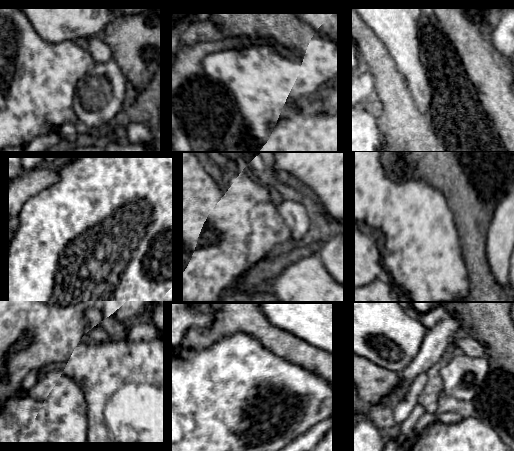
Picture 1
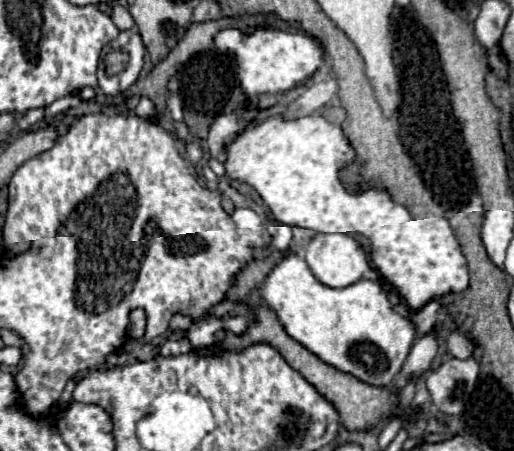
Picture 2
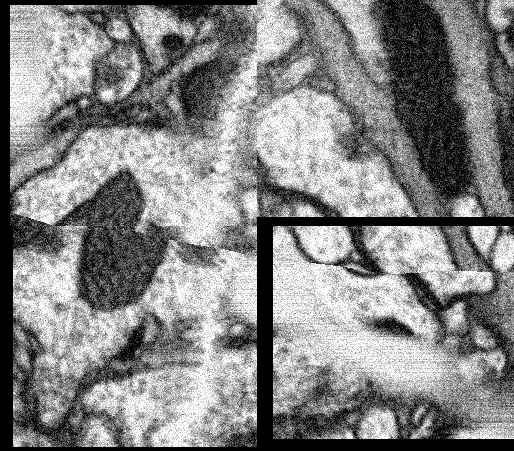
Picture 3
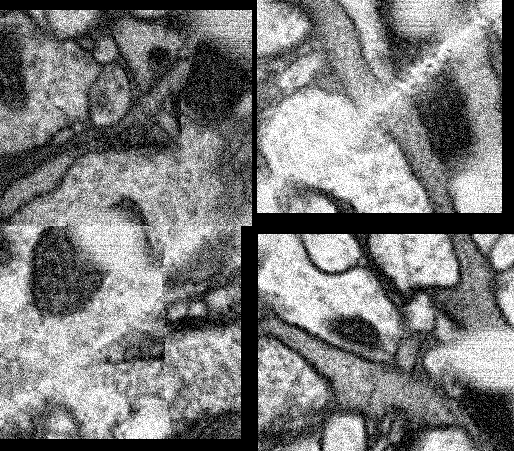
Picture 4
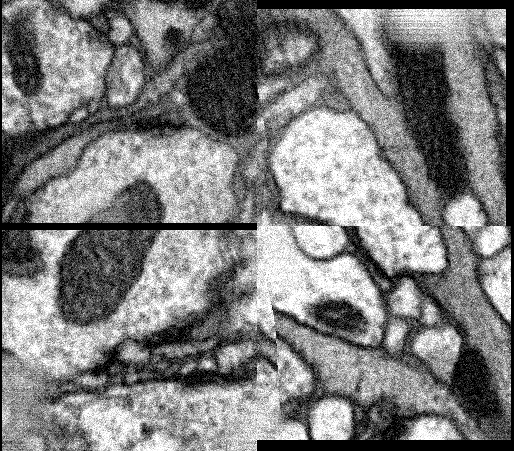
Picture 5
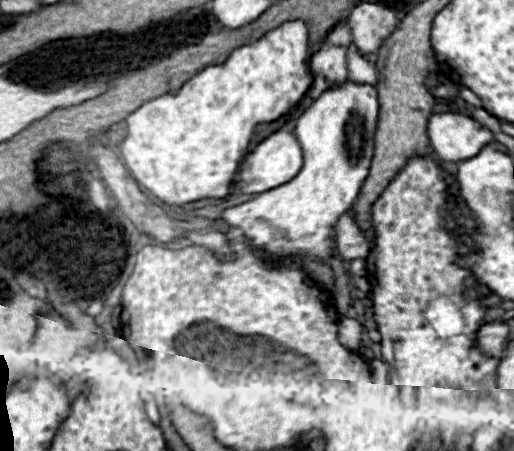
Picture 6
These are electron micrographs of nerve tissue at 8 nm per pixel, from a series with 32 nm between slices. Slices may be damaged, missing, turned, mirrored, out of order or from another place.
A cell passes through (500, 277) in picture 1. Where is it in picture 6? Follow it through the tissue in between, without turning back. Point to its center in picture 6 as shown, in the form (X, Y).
(239, 4)

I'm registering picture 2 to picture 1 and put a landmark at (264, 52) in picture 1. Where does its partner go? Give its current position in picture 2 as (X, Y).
(267, 25)

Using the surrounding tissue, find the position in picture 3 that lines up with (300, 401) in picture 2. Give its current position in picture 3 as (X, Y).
(332, 366)

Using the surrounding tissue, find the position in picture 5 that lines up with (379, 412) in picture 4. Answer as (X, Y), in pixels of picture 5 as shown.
(367, 398)

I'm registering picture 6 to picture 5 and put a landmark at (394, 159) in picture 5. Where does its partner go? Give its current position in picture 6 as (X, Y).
(180, 81)

